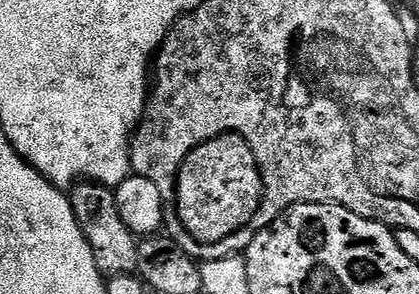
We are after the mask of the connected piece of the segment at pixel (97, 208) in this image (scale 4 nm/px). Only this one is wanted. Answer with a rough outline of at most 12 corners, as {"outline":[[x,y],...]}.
{"outline":[[79,181],[68,194],[98,268],[137,272],[139,240],[113,190]]}

